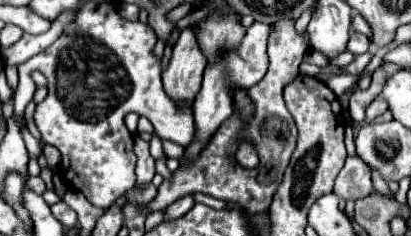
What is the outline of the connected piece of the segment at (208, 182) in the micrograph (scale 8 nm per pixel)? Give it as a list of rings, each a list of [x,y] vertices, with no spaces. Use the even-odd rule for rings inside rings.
[[[279,18],[277,22],[271,24],[271,34],[267,40],[267,54],[269,54],[269,70],[263,76],[261,82],[257,82],[247,94],[251,96],[251,100],[255,102],[255,116],[251,122],[247,122],[243,126],[243,122],[237,118],[237,114],[233,114],[215,134],[215,138],[211,138],[211,142],[207,144],[207,148],[203,150],[203,154],[197,158],[197,162],[189,168],[179,168],[171,180],[163,180],[163,184],[157,190],[157,196],[147,202],[147,204],[125,204],[121,208],[123,212],[123,220],[131,220],[135,216],[139,216],[141,212],[157,212],[163,210],[165,206],[173,204],[175,200],[193,194],[193,192],[203,192],[209,194],[213,198],[225,200],[225,202],[239,202],[239,206],[243,206],[247,212],[257,214],[257,212],[265,212],[271,204],[271,194],[277,190],[279,186],[279,178],[283,178],[283,170],[287,168],[287,162],[291,158],[291,150],[295,148],[295,138],[297,138],[297,130],[295,130],[295,122],[289,114],[289,110],[285,108],[283,102],[283,86],[287,82],[291,82],[291,78],[295,78],[295,74],[299,72],[299,64],[301,58],[305,54],[305,50],[311,48],[311,40],[309,34],[303,32],[299,34],[295,30],[295,18]],[[249,138],[261,158],[261,164],[253,170],[241,168],[233,154],[237,150],[237,144]]]

